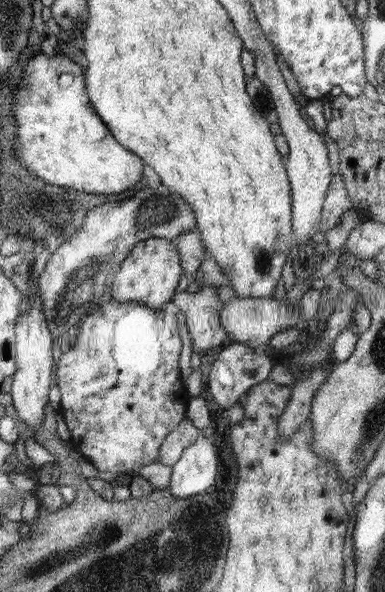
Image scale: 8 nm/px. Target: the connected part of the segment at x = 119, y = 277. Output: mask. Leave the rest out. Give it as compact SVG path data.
M163 238L144 240L136 244L132 254L121 264L119 271L113 275L109 297L117 302L137 302L146 304L149 309L163 310L163 304L171 302L175 288L181 278L182 261L176 243Z

